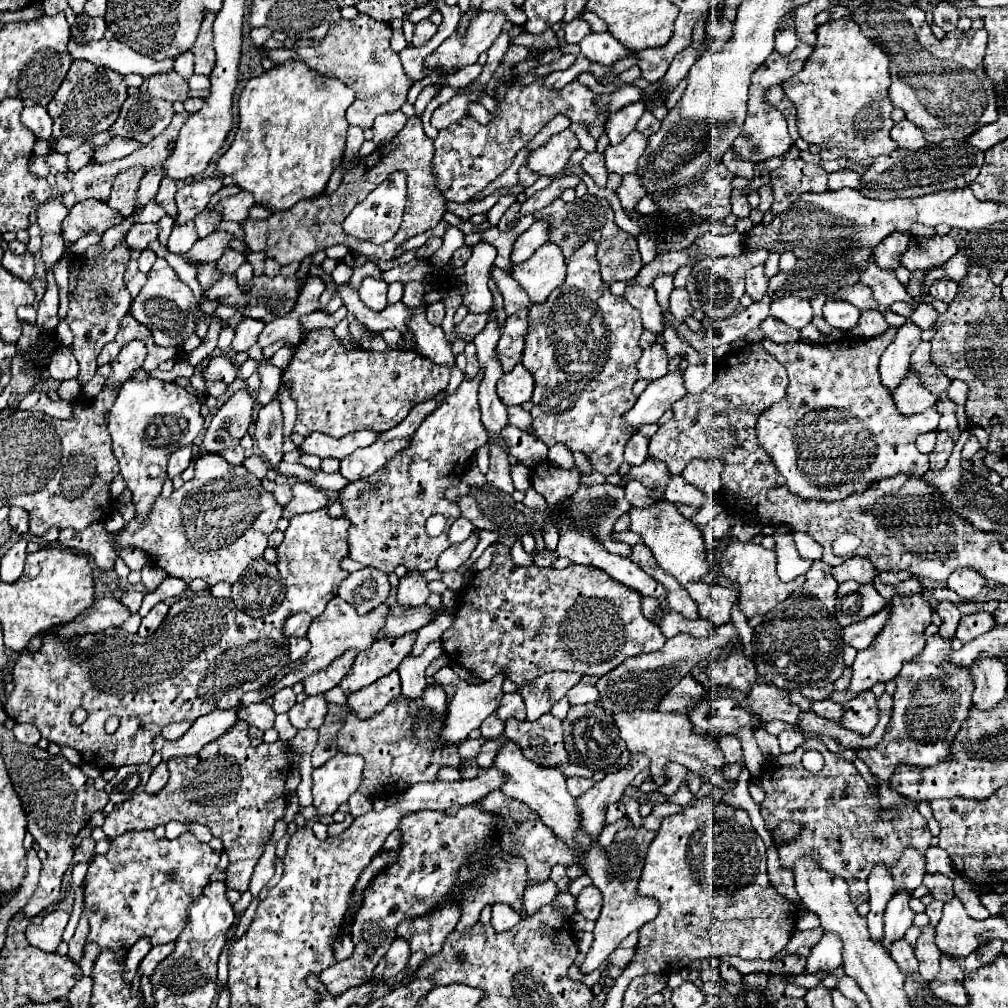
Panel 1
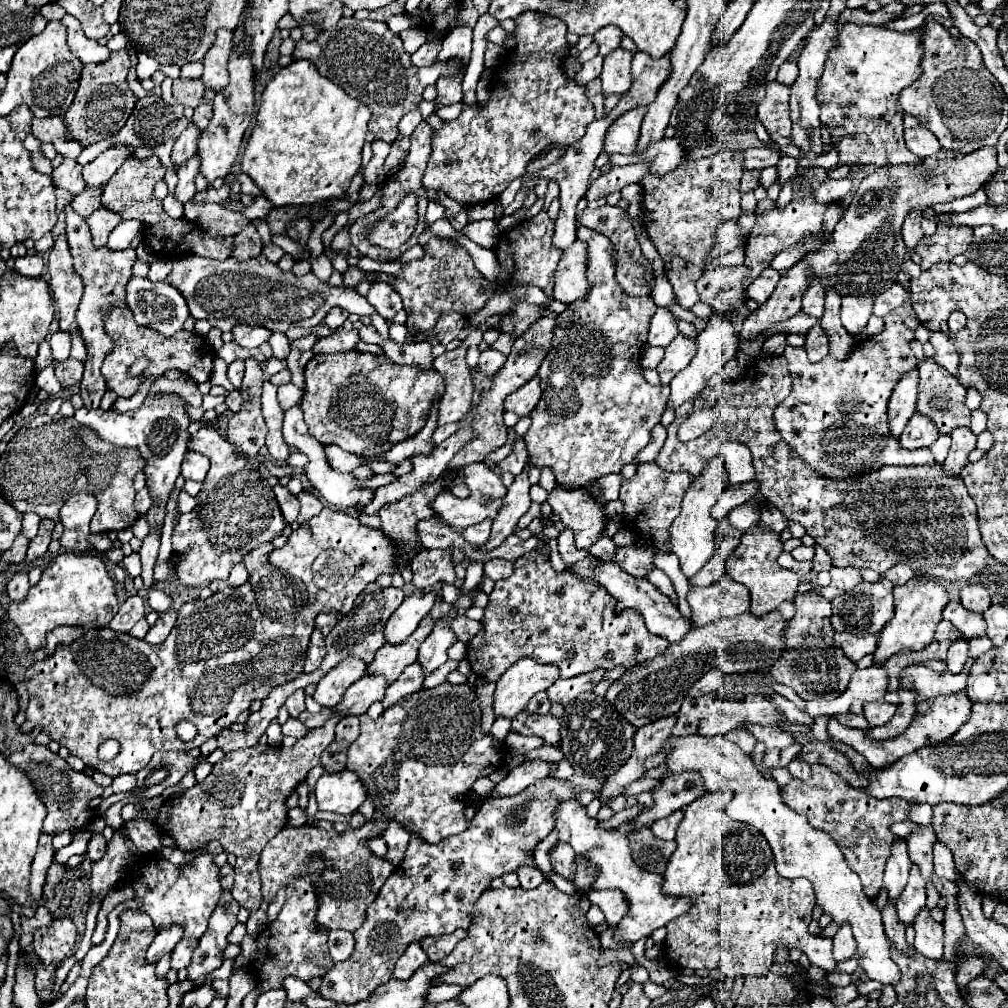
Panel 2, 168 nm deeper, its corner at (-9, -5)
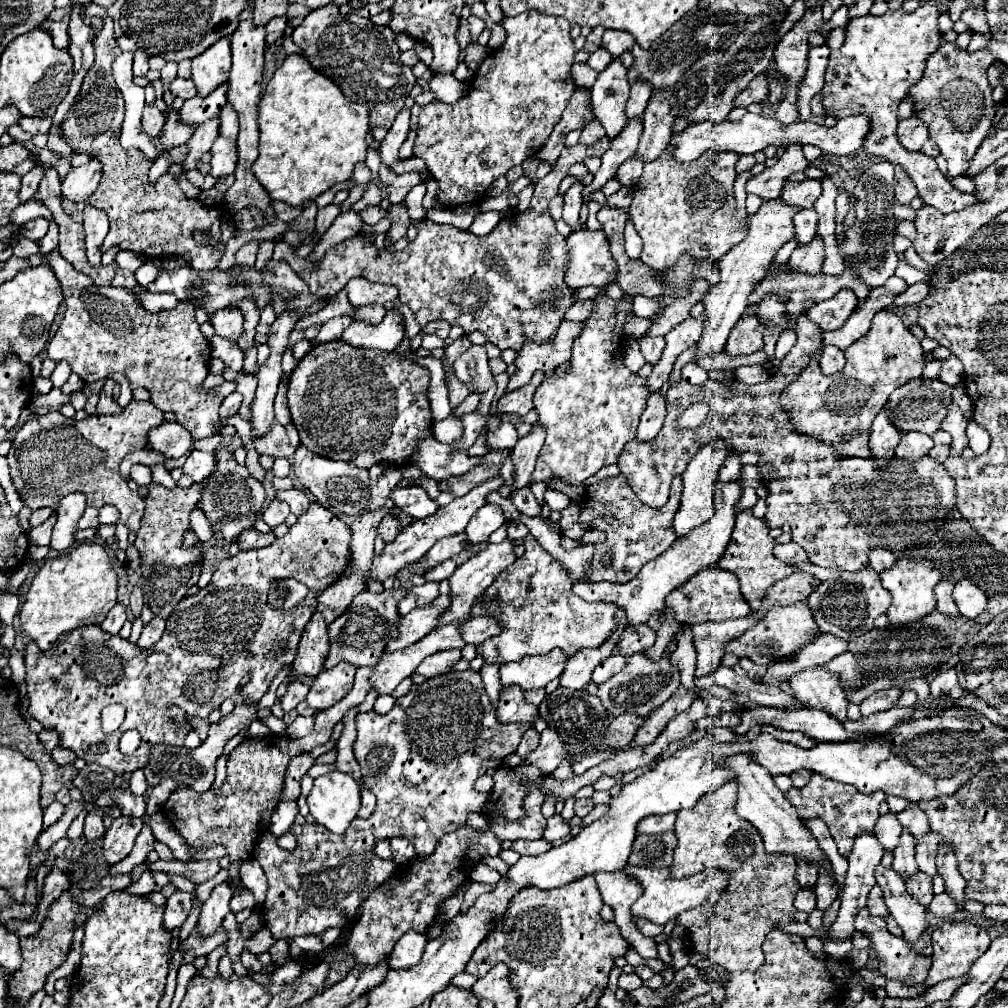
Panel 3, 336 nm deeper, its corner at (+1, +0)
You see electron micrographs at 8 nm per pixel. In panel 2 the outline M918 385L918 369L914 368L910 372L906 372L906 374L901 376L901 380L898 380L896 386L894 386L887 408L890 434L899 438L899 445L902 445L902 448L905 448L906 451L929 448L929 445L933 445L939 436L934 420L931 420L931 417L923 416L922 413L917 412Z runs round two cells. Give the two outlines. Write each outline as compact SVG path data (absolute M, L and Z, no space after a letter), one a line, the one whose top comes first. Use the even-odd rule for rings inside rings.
M917 368L906 372L894 386L888 403L887 416L890 434L900 438L906 423L917 412L919 372Z
M915 412L903 429L899 445L902 445L906 451L929 448L929 445L933 445L938 440L938 436L939 432L934 420L931 420L931 417L923 416L922 413Z

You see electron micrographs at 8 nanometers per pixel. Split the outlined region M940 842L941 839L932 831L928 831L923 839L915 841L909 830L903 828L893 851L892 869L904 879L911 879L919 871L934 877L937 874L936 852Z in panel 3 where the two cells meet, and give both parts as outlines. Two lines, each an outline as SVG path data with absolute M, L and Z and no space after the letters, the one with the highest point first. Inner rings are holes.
M903 828L899 843L893 851L893 864L891 865L897 874L904 879L911 879L914 874L919 872L918 864L915 859L915 846L917 841L913 839L907 828Z
M928 831L928 834L917 841L915 846L915 859L918 864L919 871L934 877L937 874L936 852L941 839L937 834Z

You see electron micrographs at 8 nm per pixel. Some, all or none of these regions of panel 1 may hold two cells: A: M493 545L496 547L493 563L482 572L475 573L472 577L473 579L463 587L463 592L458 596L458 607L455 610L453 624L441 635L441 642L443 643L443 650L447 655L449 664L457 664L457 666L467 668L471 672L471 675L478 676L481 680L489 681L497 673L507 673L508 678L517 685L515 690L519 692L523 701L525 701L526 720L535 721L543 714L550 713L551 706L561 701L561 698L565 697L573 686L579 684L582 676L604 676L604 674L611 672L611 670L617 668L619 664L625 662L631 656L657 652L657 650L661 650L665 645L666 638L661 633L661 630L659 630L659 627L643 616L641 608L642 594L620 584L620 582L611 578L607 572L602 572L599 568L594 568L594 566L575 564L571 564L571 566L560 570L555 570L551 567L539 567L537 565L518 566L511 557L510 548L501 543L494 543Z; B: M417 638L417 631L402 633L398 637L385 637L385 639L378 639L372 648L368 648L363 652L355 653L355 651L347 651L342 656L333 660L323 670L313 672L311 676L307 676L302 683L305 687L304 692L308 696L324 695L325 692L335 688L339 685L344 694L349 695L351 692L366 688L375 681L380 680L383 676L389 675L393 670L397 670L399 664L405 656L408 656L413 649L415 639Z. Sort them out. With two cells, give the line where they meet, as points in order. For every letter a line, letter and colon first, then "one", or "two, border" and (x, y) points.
A: two, border (581, 676), (575, 671), (553, 670), (547, 671), (517, 686)
B: two, border (357, 653), (348, 672), (338, 684)

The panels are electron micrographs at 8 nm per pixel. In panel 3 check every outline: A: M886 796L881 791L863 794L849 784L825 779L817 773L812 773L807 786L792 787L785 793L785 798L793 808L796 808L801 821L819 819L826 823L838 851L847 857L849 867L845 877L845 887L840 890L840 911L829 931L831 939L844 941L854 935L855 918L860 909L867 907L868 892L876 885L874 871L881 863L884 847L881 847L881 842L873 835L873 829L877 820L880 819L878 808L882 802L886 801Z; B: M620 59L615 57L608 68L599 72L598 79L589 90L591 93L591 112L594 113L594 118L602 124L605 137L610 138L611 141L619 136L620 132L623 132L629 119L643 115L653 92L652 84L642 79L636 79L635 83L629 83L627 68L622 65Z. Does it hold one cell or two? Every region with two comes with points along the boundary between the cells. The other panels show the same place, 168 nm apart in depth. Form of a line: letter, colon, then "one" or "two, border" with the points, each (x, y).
A: two, border (872, 833), (862, 831), (853, 840), (852, 847), (846, 856)
B: two, border (631, 83), (624, 108), (624, 112), (629, 118)

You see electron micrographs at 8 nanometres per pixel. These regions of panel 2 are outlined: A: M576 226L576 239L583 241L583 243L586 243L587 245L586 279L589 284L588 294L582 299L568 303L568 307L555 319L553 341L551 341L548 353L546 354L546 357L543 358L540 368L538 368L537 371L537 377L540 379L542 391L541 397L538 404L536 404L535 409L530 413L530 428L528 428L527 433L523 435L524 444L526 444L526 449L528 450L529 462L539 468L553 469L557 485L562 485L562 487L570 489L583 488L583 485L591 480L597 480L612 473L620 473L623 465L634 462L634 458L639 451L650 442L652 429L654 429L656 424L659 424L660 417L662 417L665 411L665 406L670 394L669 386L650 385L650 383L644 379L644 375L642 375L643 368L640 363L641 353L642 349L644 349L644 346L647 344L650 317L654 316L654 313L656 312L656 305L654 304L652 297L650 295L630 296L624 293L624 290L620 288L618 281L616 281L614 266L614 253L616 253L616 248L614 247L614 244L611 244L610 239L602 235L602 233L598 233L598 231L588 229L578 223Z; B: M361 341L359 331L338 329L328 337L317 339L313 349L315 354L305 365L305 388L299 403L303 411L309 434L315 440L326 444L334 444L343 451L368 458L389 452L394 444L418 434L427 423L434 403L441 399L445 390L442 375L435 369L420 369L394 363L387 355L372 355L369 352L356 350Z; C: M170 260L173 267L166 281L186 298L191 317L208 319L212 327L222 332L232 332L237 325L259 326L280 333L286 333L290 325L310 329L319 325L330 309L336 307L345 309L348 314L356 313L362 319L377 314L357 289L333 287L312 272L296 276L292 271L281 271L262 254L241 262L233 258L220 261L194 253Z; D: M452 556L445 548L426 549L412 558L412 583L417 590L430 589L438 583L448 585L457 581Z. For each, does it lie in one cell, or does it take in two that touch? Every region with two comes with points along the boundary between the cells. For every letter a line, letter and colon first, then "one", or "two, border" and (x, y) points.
A: one
B: two, border (355, 350), (348, 350), (346, 352), (317, 352), (315, 354)
C: one
D: one

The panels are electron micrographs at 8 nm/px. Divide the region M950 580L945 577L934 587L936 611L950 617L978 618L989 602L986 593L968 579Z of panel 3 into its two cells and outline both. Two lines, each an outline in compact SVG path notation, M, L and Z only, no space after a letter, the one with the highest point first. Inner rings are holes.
M945 577L940 583L934 587L934 596L937 603L936 611L950 617L960 616L958 607L954 603L952 592L955 586L954 580L950 579L948 582L948 577Z
M956 580L952 592L959 614L968 619L976 619L987 608L986 593L970 580Z

